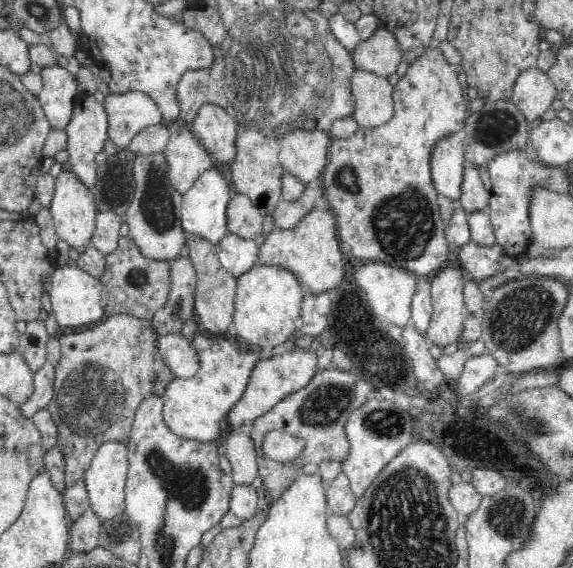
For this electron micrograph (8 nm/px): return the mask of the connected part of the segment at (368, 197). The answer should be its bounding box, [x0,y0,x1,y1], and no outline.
[319,49,468,275]

